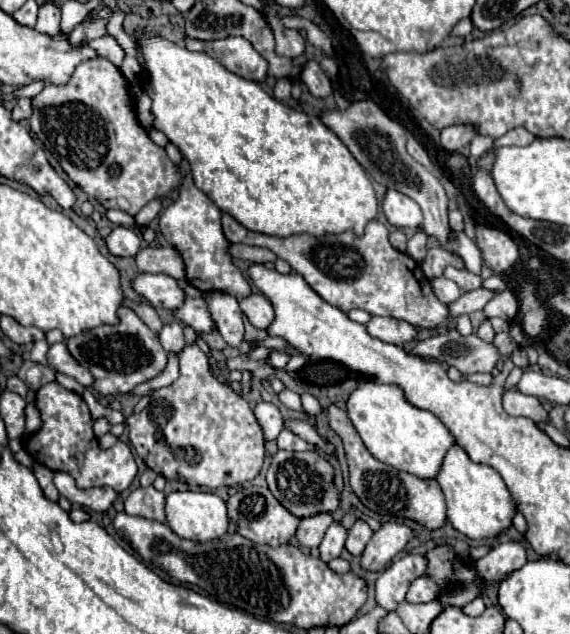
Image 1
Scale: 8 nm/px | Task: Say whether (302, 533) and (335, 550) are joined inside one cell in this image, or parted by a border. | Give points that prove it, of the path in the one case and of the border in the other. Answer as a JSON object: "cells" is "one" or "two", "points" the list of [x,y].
{"cells":"two","points":[[316,551],[318,547],[321,545],[322,539],[324,538],[327,528],[329,528],[329,526],[334,522]]}

